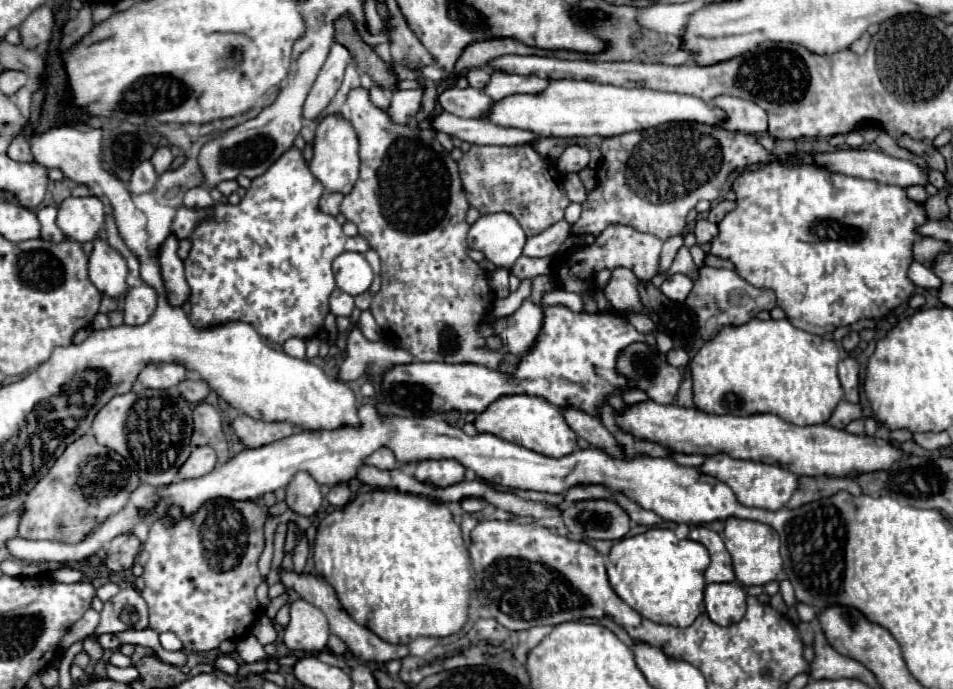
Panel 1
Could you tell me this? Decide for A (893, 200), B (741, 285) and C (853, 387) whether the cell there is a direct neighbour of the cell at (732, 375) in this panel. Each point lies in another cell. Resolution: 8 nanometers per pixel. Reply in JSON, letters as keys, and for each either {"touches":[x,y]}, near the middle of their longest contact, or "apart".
{"A":{"touches":[805,330]},"B":{"touches":[730,325]},"C":{"touches":[839,378]}}

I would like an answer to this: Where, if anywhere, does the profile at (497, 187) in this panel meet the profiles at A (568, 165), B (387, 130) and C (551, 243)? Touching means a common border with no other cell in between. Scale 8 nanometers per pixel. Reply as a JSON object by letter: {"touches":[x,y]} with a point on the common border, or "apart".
{"A":{"touches":[558,170]},"B":{"touches":[461,185]},"C":{"touches":[545,229]}}

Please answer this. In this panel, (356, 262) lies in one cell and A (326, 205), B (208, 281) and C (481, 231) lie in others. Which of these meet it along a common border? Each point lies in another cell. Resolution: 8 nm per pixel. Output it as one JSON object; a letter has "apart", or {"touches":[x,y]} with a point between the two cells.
{"A":"apart","B":{"touches":[336,257]},"C":"apart"}

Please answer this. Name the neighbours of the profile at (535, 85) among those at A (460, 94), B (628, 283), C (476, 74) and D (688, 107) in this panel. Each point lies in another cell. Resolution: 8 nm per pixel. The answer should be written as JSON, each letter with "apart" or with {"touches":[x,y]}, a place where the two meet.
{"A":{"touches":[486,94]},"B":"apart","C":{"touches":[487,80]},"D":{"touches":[523,94]}}

